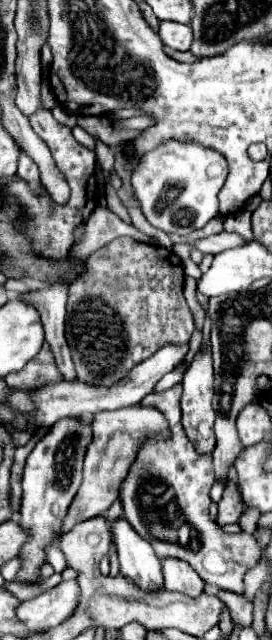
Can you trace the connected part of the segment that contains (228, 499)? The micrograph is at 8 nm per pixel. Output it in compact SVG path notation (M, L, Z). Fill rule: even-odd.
M227 482L223 498L219 500L219 510L217 510L217 524L235 524L237 518L243 512L243 502L237 492L237 486L233 482Z

